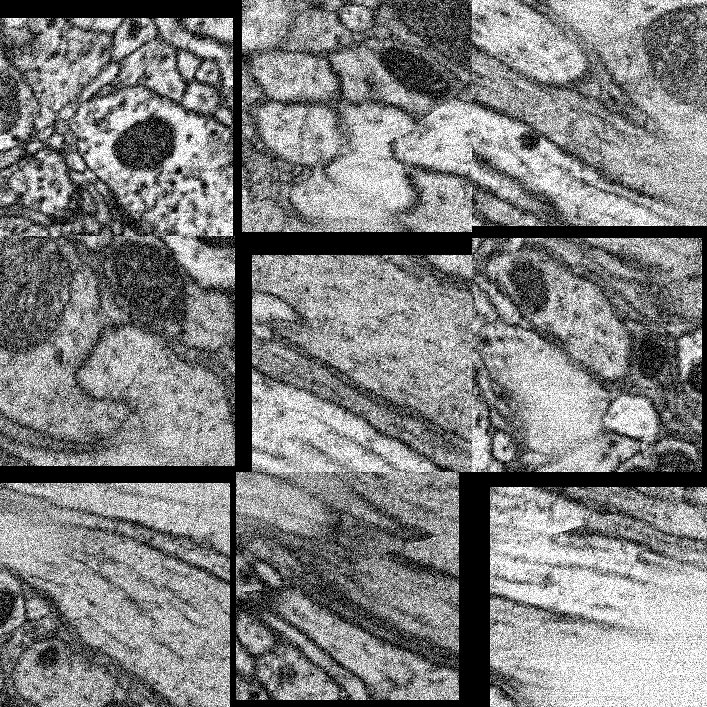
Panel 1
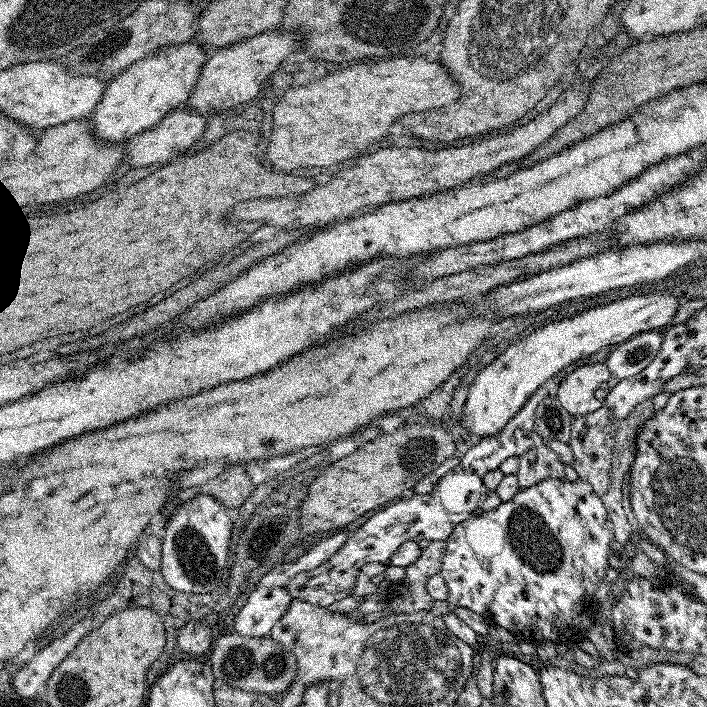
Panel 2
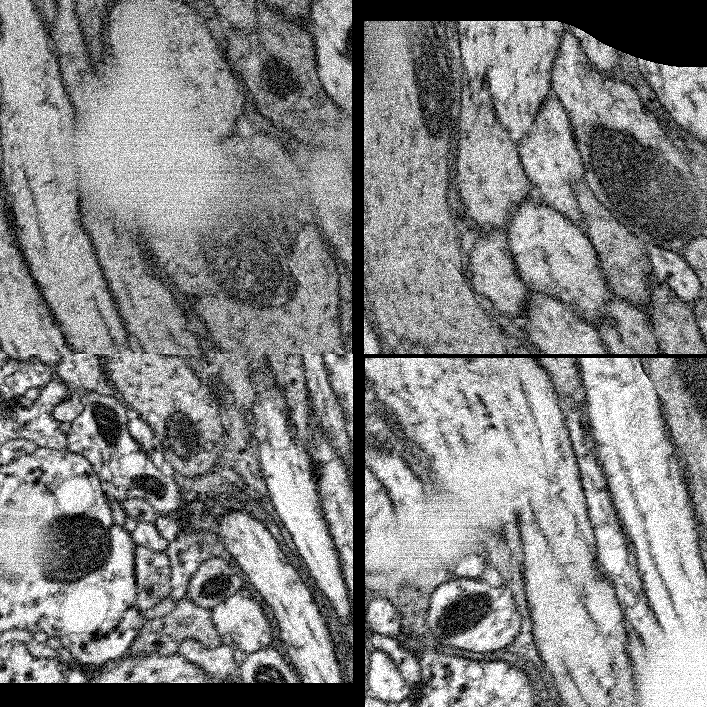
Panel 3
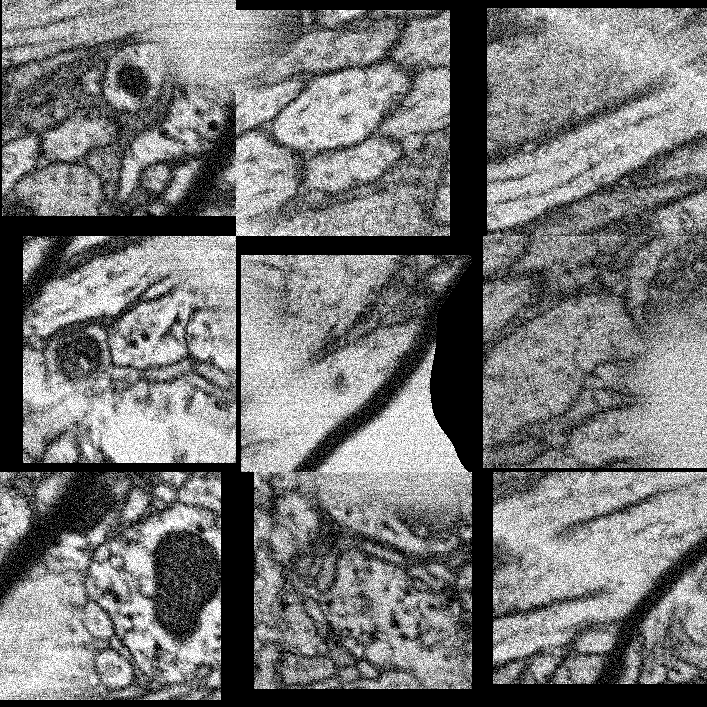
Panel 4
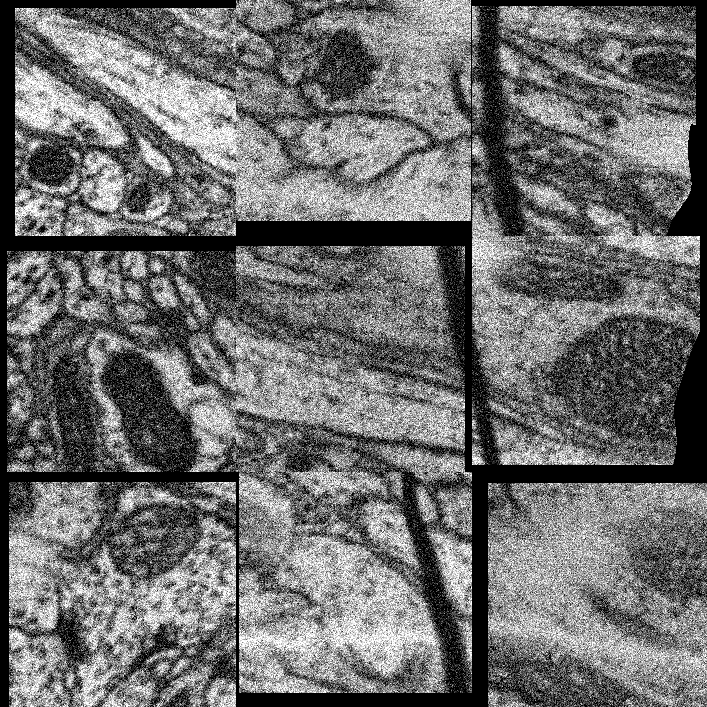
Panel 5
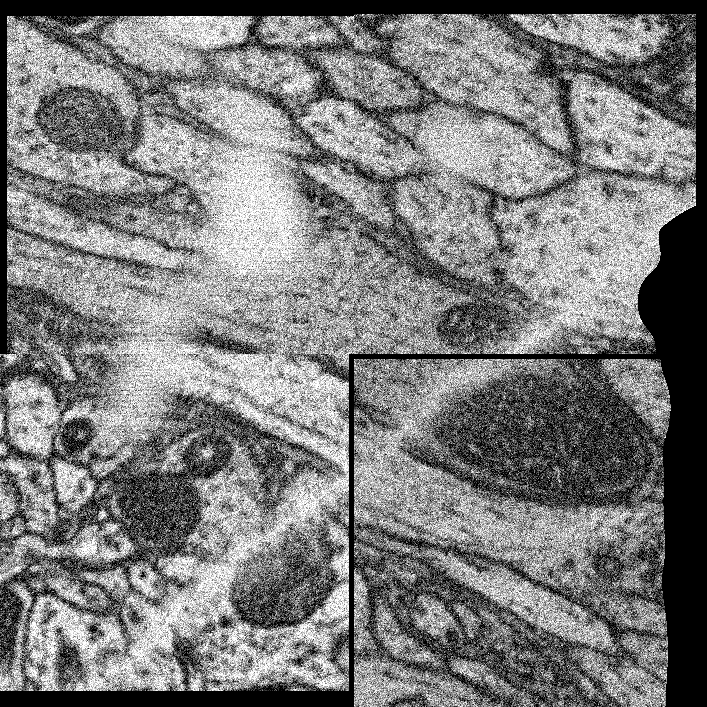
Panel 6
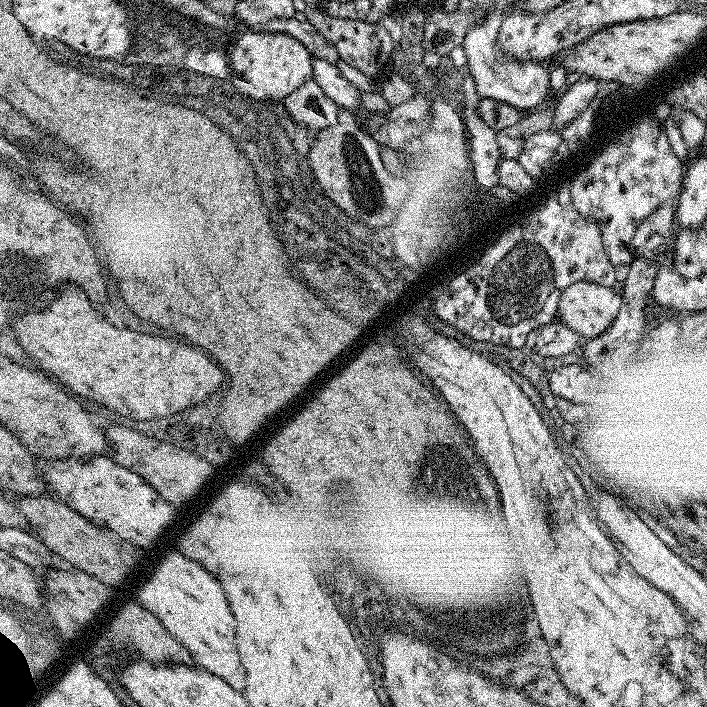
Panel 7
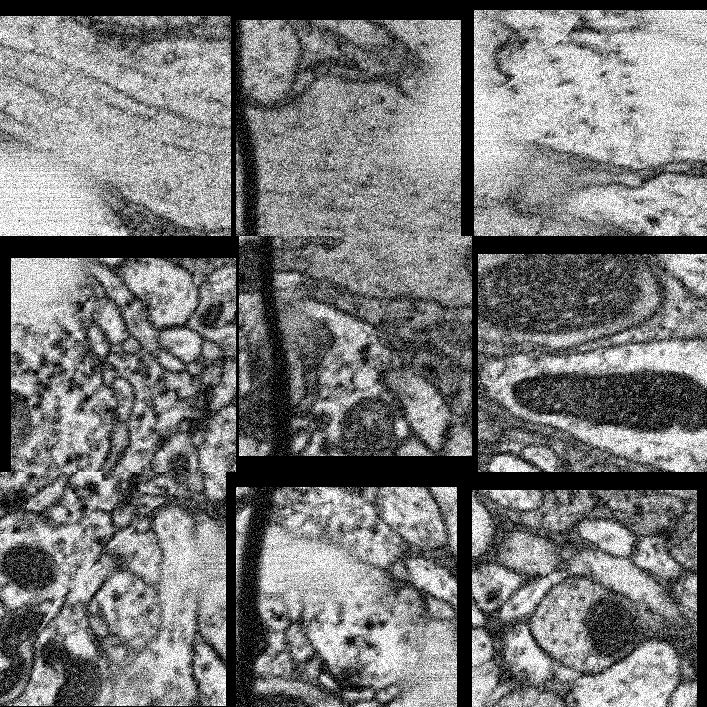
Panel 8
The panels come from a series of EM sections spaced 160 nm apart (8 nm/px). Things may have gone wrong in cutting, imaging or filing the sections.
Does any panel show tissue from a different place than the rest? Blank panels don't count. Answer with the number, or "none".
none

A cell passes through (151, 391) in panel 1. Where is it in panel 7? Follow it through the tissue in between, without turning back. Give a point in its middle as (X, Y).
(149, 378)

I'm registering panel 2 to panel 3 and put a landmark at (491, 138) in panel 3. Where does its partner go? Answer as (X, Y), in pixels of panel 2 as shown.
(61, 153)

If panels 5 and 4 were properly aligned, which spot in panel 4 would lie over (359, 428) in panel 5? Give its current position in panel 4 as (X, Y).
(532, 613)

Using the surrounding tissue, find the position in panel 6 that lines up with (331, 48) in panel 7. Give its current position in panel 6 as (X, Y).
(24, 468)

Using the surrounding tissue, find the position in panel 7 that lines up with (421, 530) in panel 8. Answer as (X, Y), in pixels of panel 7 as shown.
(590, 305)

